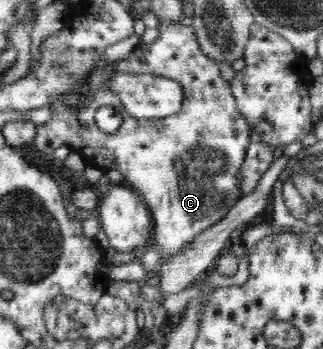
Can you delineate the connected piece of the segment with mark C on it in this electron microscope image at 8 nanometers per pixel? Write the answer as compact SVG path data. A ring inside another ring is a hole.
M160 22L159 36L151 43L138 44L130 50L124 59L108 67L113 71L129 74L154 74L168 77L180 82L184 93L182 108L179 113L158 119L134 119L126 114L124 105L118 95L113 94L112 88L106 86L104 76L94 72L89 77L89 86L92 96L88 101L82 101L76 107L64 107L60 101L50 105L52 117L48 123L36 127L36 137L33 139L34 147L40 153L53 154L54 149L67 147L78 155L82 155L86 166L104 170L118 170L124 177L124 182L134 189L148 204L153 219L153 233L150 239L151 247L158 248L162 262L168 257L191 247L191 242L205 230L212 228L228 215L231 207L243 196L241 181L241 168L243 167L246 151L251 145L253 129L250 128L246 117L239 113L236 99L231 91L230 81L222 78L218 62L202 52L196 40L194 28L179 22ZM104 106L112 106L122 114L122 125L116 133L99 131L95 121L96 111Z

